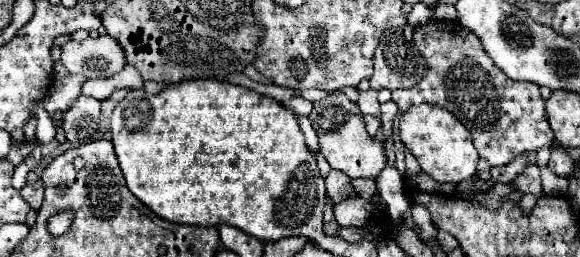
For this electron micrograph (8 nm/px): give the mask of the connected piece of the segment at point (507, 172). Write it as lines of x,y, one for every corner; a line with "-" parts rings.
523,153
521,157
517,157
513,163
503,165
503,167
491,167
491,179
495,183
511,183
517,175
523,173
523,169
533,163
537,165
537,153

